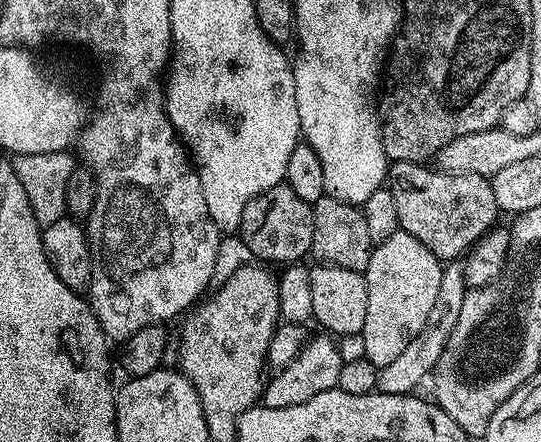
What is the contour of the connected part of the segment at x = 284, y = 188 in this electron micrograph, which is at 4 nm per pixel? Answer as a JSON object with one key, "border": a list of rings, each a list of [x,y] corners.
{"border":[[[283,181],[264,189],[247,201],[238,222],[237,234],[246,243],[247,252],[251,256],[259,255],[262,258],[259,260],[278,263],[277,265],[296,263],[305,260],[305,255],[311,254],[313,212],[313,206],[300,201],[296,192]]]}

